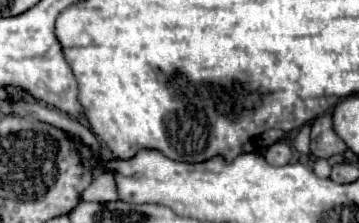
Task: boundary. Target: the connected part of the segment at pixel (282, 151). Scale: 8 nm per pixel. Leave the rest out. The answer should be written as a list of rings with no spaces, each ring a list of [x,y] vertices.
[[[276,142],[276,144],[272,144],[272,146],[264,152],[264,158],[266,158],[266,162],[272,164],[272,166],[284,166],[284,164],[290,162],[292,150],[290,150],[290,146],[288,146],[286,142]]]

